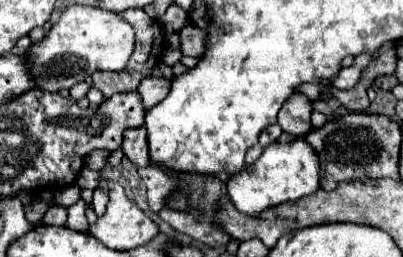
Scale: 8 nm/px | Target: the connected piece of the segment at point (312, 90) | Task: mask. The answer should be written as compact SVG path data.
M300 84L296 90L302 92L302 94L306 94L306 96L310 96L312 100L318 100L320 94L322 94L322 90L328 90L328 88L322 88L320 84Z

